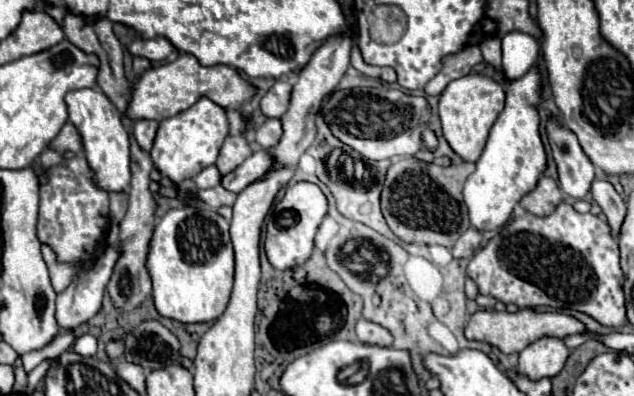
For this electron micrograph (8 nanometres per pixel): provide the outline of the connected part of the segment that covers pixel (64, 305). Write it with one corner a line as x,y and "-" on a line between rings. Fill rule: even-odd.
117,243
109,245
93,267
79,273
73,283
57,295
55,317
61,331
77,327
97,315
105,287
113,275
117,255
121,255
121,251
117,251

